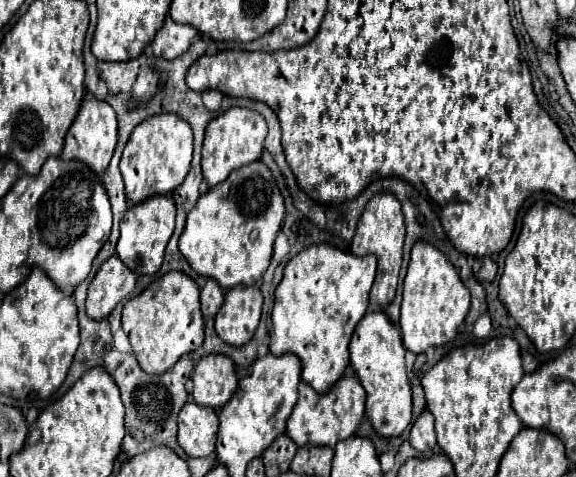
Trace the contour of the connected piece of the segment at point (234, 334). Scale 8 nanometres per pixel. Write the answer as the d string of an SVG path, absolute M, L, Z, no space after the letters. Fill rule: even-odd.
M257 286L251 288L233 288L225 294L225 302L215 316L215 332L217 336L231 344L231 346L243 346L247 344L261 318L263 308L263 296Z

